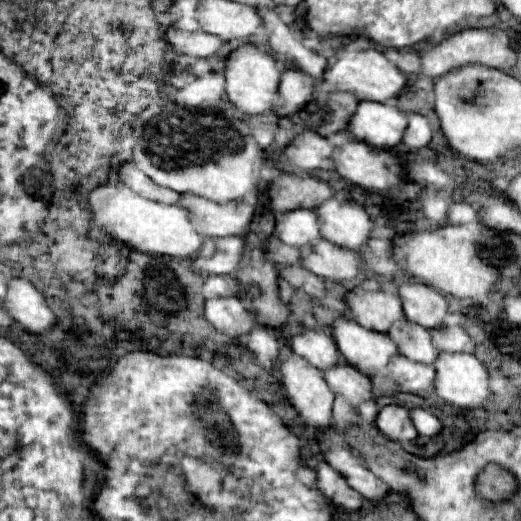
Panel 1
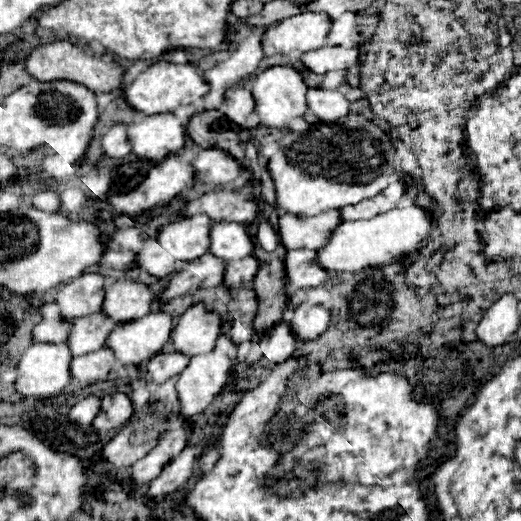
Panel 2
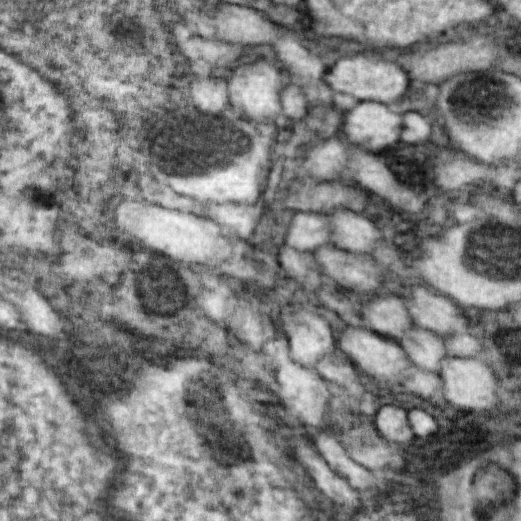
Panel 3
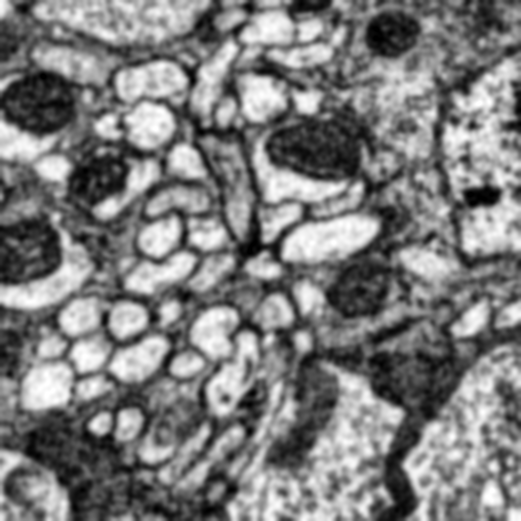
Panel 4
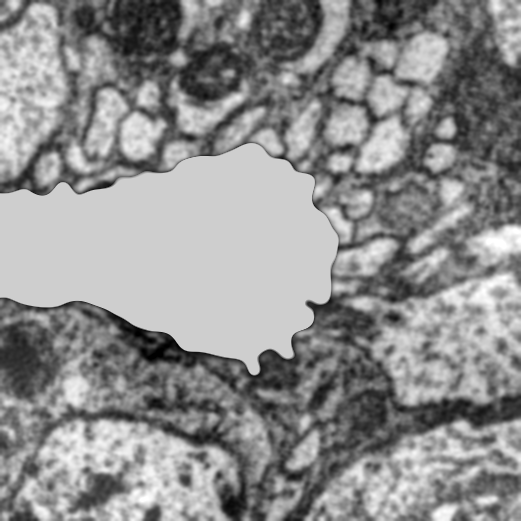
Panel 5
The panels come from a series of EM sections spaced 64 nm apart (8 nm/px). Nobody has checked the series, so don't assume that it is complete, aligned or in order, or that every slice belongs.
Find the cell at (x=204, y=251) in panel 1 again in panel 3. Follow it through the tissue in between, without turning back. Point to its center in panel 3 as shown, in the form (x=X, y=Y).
(x=243, y=266)

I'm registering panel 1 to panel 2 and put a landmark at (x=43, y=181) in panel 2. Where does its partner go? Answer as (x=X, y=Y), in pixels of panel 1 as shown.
(x=465, y=193)

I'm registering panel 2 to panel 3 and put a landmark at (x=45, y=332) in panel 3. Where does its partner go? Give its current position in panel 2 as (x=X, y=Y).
(x=487, y=344)

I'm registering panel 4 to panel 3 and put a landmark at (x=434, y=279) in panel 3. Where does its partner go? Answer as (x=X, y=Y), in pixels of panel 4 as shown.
(x=86, y=279)

